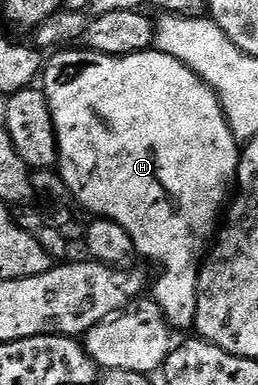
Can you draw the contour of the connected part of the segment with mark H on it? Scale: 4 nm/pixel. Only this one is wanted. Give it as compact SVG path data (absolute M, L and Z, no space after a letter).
M88 48L80 49L62 49L57 52L62 52L62 54L55 55L50 62L48 59L43 66L43 82L45 78L43 89L49 101L55 132L57 133L56 169L82 211L90 210L90 215L106 218L115 224L119 224L119 228L123 228L123 232L127 232L127 236L131 236L134 251L138 255L142 254L143 257L150 258L155 265L161 266L161 275L154 282L152 279L151 282L151 290L153 286L151 297L153 301L159 304L163 316L169 321L169 325L174 331L192 331L194 329L195 308L197 307L197 289L199 288L201 264L207 253L207 247L218 229L219 215L230 197L231 187L234 185L237 176L237 165L241 163L241 150L237 137L233 135L227 124L217 93L199 75L191 72L191 68L187 68L187 64L175 60L175 56L167 56L155 48L144 50L138 54L122 54L120 56L99 54L97 51Z

